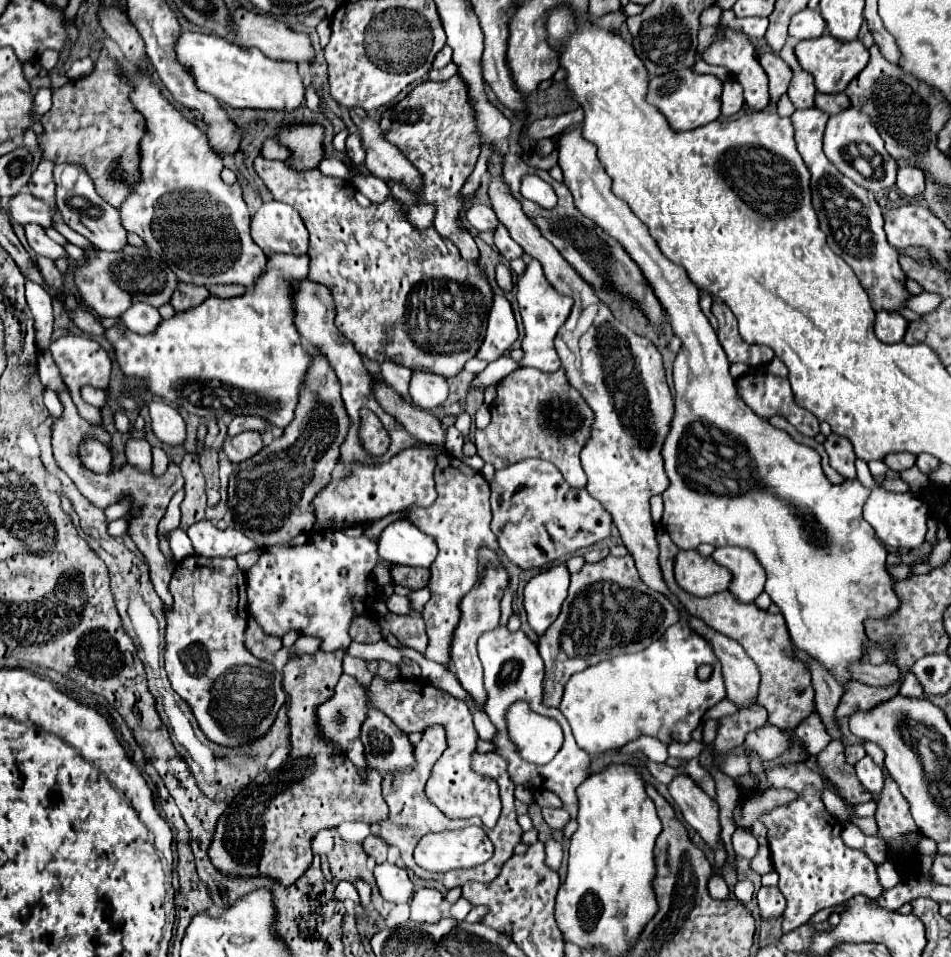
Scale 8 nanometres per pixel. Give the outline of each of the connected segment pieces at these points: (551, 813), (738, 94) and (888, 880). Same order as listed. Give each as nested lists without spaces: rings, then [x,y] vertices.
[[[543,807],[543,819],[553,827],[553,829],[563,829],[569,821],[569,813],[565,809],[555,809],[555,807]]]
[[[727,79],[723,83],[723,107],[721,115],[723,117],[733,117],[737,111],[743,107],[743,89],[735,79]]]
[[[885,861],[885,863],[877,865],[877,879],[879,879],[879,885],[887,891],[901,881],[901,875],[891,861]]]

